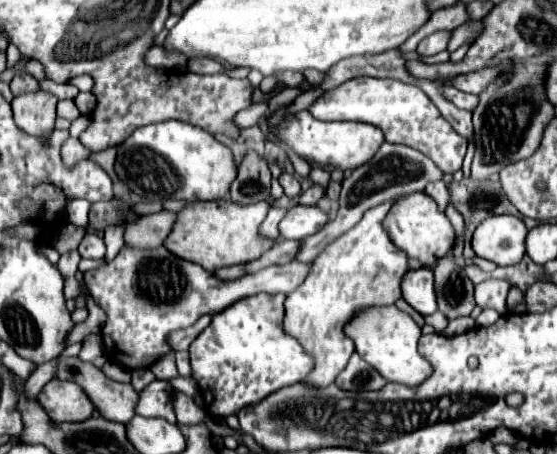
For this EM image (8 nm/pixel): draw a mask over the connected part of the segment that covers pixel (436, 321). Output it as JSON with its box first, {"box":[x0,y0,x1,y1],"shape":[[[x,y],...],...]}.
{"box":[425,311,449,333],"shape":[[[437,311],[437,313],[429,315],[429,317],[425,317],[425,323],[427,323],[427,325],[431,325],[431,327],[435,329],[435,333],[443,333],[449,321],[447,321],[447,319],[443,319],[443,315],[439,315],[439,311]]]}

